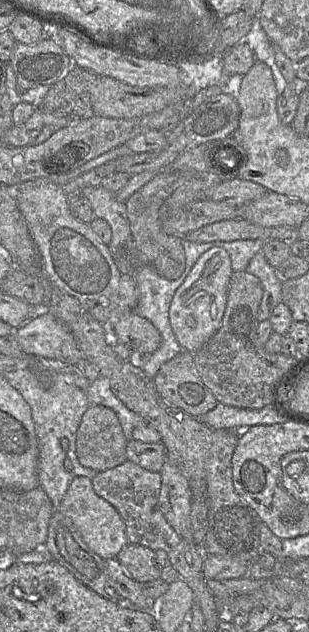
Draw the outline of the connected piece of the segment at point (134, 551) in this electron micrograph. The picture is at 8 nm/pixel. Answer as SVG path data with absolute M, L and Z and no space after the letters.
M128 543L118 553L116 559L125 572L136 582L144 583L160 578L161 565L154 550Z

